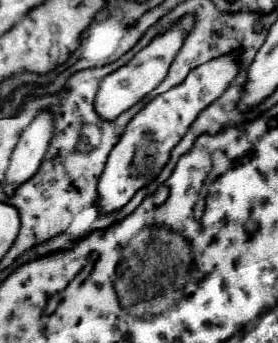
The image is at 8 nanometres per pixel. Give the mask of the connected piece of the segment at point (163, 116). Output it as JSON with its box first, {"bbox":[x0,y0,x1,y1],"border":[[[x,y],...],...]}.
{"bbox":[99,50,241,212],"border":[[[233,50],[229,54],[223,54],[193,68],[183,80],[183,84],[177,84],[177,88],[171,88],[169,92],[155,96],[145,108],[141,108],[131,118],[121,140],[111,150],[107,166],[99,178],[99,204],[103,212],[123,208],[139,188],[149,184],[161,172],[161,168],[169,160],[171,148],[183,138],[183,134],[197,118],[197,114],[203,108],[207,108],[213,100],[217,100],[237,76],[239,54],[241,50]]]}

